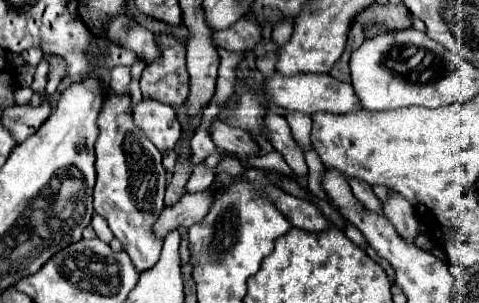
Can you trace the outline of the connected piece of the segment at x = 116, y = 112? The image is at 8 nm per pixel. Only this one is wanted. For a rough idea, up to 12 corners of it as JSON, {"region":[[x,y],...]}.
{"region":[[104,87],[94,209],[138,273],[156,265],[162,153]]}

